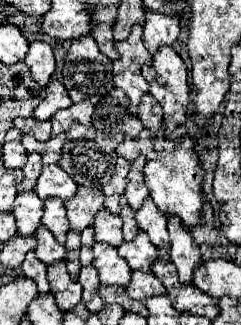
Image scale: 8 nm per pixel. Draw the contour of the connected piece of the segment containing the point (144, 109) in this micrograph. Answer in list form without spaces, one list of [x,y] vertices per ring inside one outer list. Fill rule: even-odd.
[[[144,96],[142,104],[138,106],[138,118],[142,120],[144,128],[148,128],[152,134],[156,134],[163,124],[160,104],[152,96]]]

